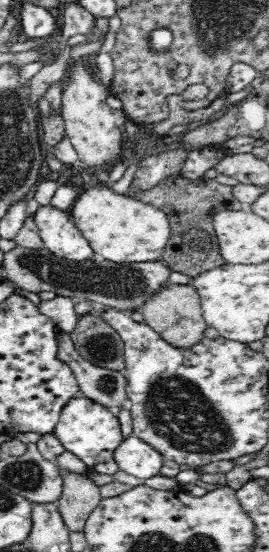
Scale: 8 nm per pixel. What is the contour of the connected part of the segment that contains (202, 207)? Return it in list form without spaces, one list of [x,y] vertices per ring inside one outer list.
[[[179,173],[165,178],[148,190],[129,191],[133,198],[166,212],[166,218],[170,222],[170,237],[162,251],[161,259],[170,269],[192,278],[200,271],[225,264],[224,258],[218,252],[218,240],[214,234],[212,219],[216,212],[245,208],[245,205],[232,195],[232,187],[236,187],[236,184],[236,179],[224,174],[217,174],[215,178],[208,175],[207,178],[188,179]]]

